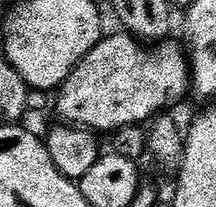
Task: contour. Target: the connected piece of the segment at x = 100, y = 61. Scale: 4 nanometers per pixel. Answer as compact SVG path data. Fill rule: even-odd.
M128 34L109 36L98 40L88 54L77 63L77 67L65 83L61 85L57 96L57 112L64 123L69 126L88 129L94 134L112 134L123 126L132 124L144 125L152 121L158 114L169 110L172 104L177 104L185 95L191 92L191 73L189 57L186 49L170 42L161 42L156 46L146 46L137 37Z

